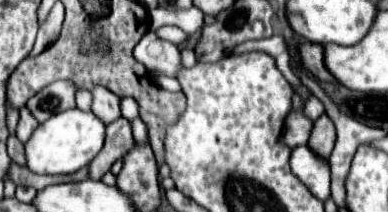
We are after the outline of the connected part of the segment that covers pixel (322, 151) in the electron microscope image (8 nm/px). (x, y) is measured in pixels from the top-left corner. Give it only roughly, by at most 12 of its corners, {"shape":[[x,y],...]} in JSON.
{"shape":[[316,119],[308,147],[328,159],[336,143],[334,123]]}

